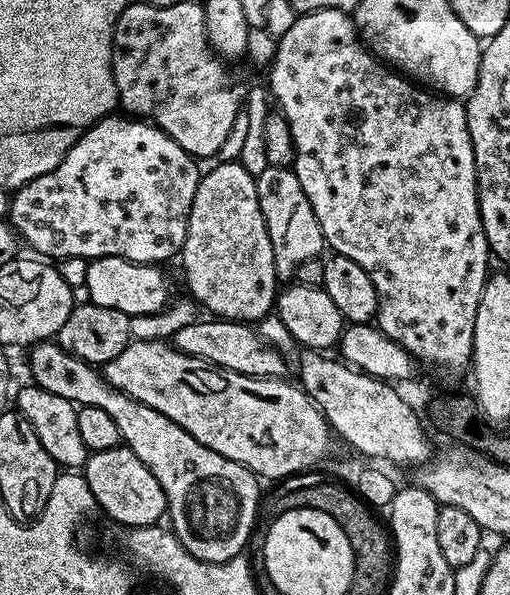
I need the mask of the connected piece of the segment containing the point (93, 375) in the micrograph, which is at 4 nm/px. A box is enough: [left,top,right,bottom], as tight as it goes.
[28,342,260,563]

